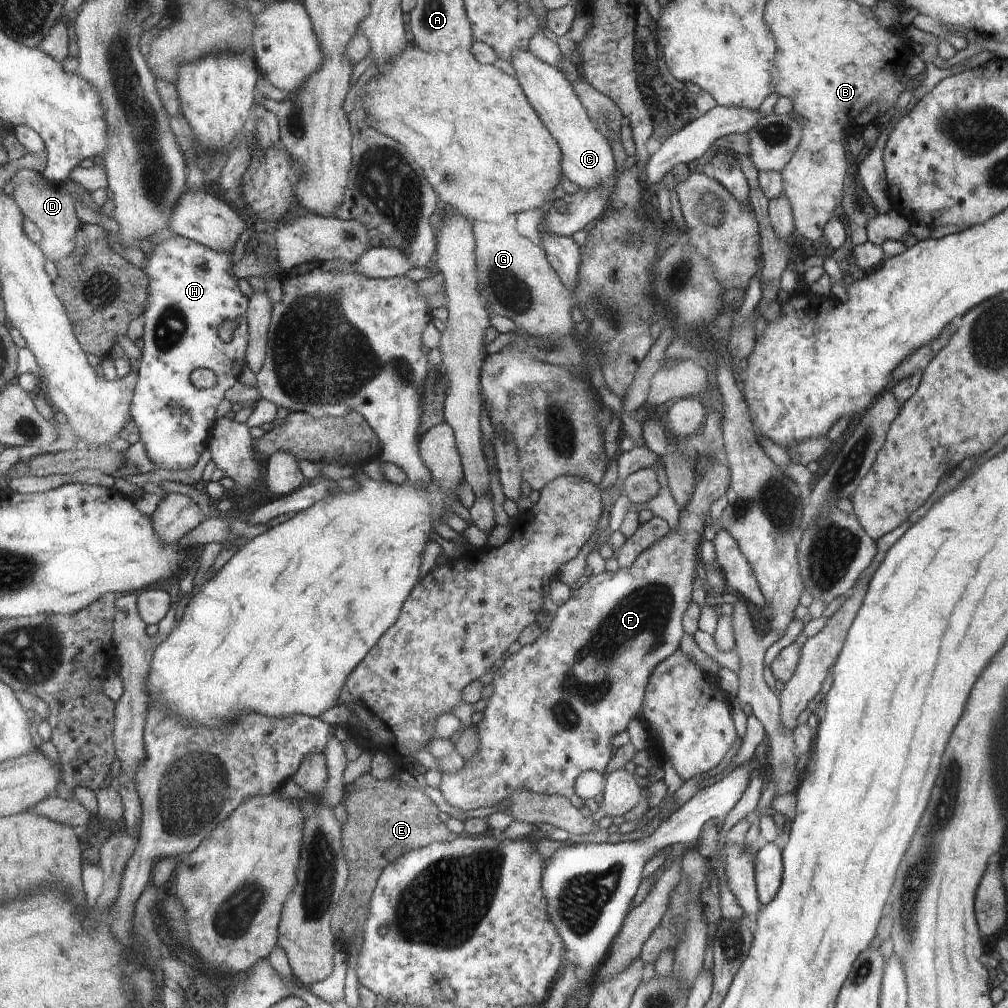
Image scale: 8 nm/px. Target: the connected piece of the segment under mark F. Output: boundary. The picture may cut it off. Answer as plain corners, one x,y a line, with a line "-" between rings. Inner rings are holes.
720,459
718,462
714,462
714,464
710,466
710,470
706,470
706,474
702,474
702,478
696,481
697,484
695,485
690,502
688,502
680,512
678,528
670,528
669,534
666,534
666,538
662,538
662,541
659,541
658,545
651,545
649,549
647,549
645,553
642,553
637,561
633,563
633,566
629,568
620,567
617,572
605,571
602,572
602,574
593,574
590,576
588,581
578,588
578,590
572,591
572,596
570,596
564,604
558,606
554,620
552,620
547,630
542,632
542,635
536,642
521,646
517,652
508,655
507,658
504,659
502,668
494,672
494,677
491,682
494,686
494,692
482,712
484,718
475,725
476,734
478,734
478,752
476,752
476,756
464,758
462,768
456,772
441,772
442,776
440,776
437,788
448,804
462,812
493,807
503,803
506,798
512,797
513,794
519,790
530,790
530,792
546,795
558,794
568,798
569,802
572,802
577,808
585,804
582,802
582,798
576,794
576,790
574,790
574,784
576,784
578,776
584,774
584,772
588,772
588,770
596,770
600,772
600,774
606,773
606,766
610,764
610,756
612,756
608,744
612,744
612,738
614,738
618,732
622,732
622,730
628,726
628,722
640,712
640,708
642,708
642,704
644,704
646,686
648,686
648,682
650,682
650,676
652,676
654,668
656,668
664,658
668,658
670,654
677,652
676,648
678,648
680,638
682,638
682,632
685,630
684,617
690,605
692,605
692,602
690,602
690,594
692,594
692,580
694,580
694,546
696,546
698,540
700,540
700,534
702,534
702,528
704,528
704,516
706,516
708,508
712,511
713,505
717,502
718,498
725,497
729,491
731,481
732,475
729,472
726,461

